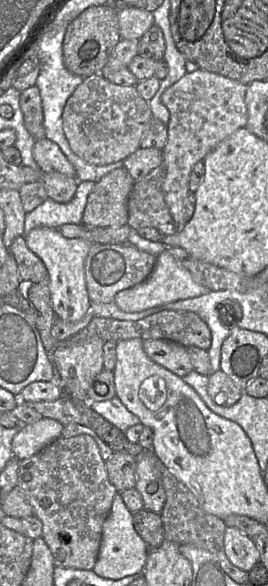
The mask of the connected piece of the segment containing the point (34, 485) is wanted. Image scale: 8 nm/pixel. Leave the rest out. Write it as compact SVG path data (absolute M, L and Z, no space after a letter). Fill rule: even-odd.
M89 435L59 437L40 452L19 462L17 487L32 506L33 516L42 522L41 538L49 547L56 567L93 570L103 523L110 514L114 497L119 493L108 479L105 464L96 442Z

